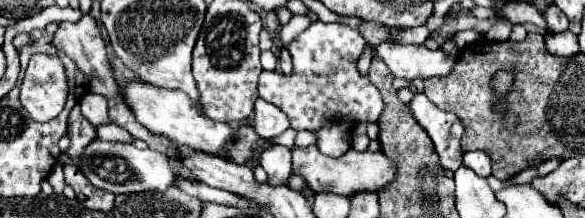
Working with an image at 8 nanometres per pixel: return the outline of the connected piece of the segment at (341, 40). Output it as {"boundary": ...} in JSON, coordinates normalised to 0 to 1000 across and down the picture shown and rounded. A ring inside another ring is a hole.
{"boundary":[[[535,101],[496,206],[501,339],[484,349],[467,321],[450,321],[443,358],[443,440],[480,495],[504,596],[535,596],[542,615],[542,679],[579,725],[597,688],[586,606],[600,596],[610,560],[644,560],[655,459],[648,413],[610,330],[610,266],[627,211],[614,138],[583,101]]]}

